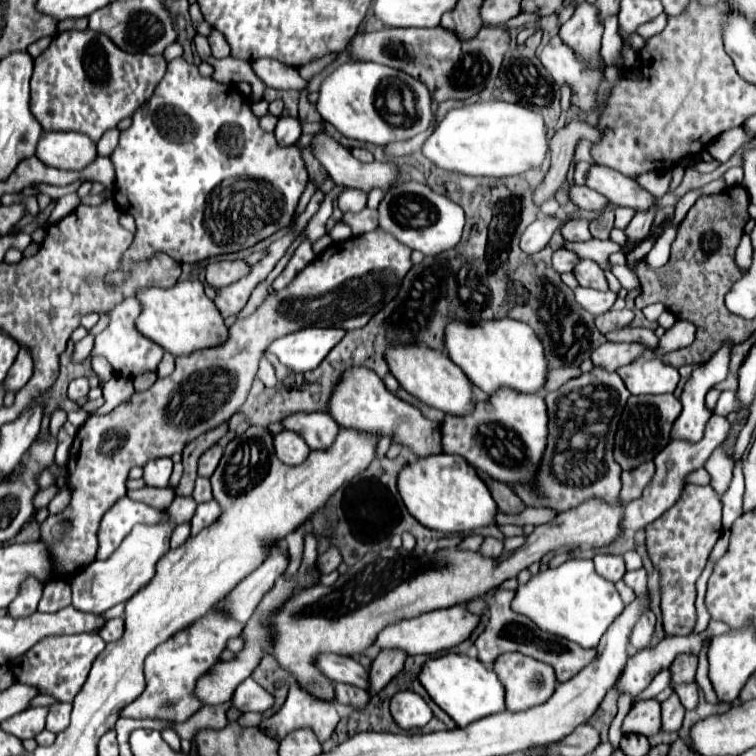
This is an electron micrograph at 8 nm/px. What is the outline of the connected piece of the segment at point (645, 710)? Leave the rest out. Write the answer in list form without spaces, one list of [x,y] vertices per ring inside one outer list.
[[[656,699],[636,703],[630,713],[624,717],[622,733],[642,733],[646,737],[660,731],[660,703]]]

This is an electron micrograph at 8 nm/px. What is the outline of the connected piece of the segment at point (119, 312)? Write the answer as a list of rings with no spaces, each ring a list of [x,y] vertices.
[[[130,297],[126,301],[122,301],[120,305],[116,305],[108,315],[110,315],[110,325],[96,335],[96,343],[92,349],[92,355],[102,355],[110,361],[110,365],[114,367],[114,371],[126,379],[134,379],[136,375],[144,373],[144,371],[154,371],[164,355],[164,351],[160,349],[160,345],[156,345],[154,341],[150,341],[148,337],[144,337],[142,333],[138,333],[136,329],[136,319],[142,313],[142,305],[138,299]]]

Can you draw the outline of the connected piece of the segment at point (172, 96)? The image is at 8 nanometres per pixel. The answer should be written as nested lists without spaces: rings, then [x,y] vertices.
[[[182,57],[172,59],[168,63],[168,71],[164,75],[164,79],[160,81],[160,85],[156,87],[156,93],[152,95],[152,99],[148,103],[144,103],[132,115],[132,125],[126,131],[120,133],[118,149],[114,149],[114,153],[110,155],[110,161],[112,161],[114,171],[116,171],[114,199],[116,199],[118,207],[120,207],[120,211],[130,213],[136,219],[136,227],[138,229],[134,233],[134,241],[132,241],[130,249],[126,251],[126,257],[122,259],[122,269],[118,269],[118,273],[110,273],[110,277],[106,277],[108,285],[120,285],[122,281],[126,281],[126,277],[130,277],[132,265],[148,261],[148,257],[154,257],[158,253],[166,253],[172,259],[176,259],[178,263],[198,263],[198,261],[204,261],[204,259],[210,259],[210,257],[236,253],[236,251],[254,247],[258,241],[274,235],[280,229],[286,229],[292,223],[294,209],[296,209],[298,199],[300,199],[300,195],[302,195],[302,191],[306,187],[306,181],[308,181],[308,171],[306,171],[306,165],[302,161],[300,149],[296,145],[280,147],[272,133],[262,131],[260,125],[258,125],[258,117],[250,109],[250,101],[242,93],[238,93],[236,85],[222,85],[222,83],[214,81],[212,77],[202,77],[198,73],[198,67],[186,63]]]

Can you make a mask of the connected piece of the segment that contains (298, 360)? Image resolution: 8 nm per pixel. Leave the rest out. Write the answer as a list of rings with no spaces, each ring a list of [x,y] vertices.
[[[306,327],[276,339],[268,347],[268,351],[274,353],[278,361],[286,365],[290,371],[304,373],[316,369],[322,363],[322,359],[332,351],[332,347],[338,341],[342,341],[344,335],[344,329]]]

